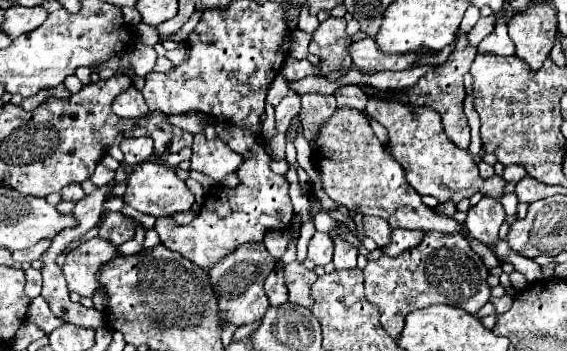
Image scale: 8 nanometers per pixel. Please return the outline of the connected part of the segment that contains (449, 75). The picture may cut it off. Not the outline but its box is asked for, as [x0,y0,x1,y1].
[405,31,475,149]

